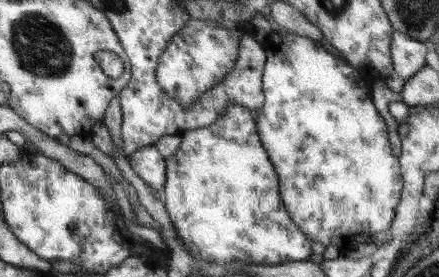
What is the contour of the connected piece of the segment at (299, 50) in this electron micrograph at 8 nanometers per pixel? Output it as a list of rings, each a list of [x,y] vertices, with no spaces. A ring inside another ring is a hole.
[[[279,26],[278,30],[271,33],[267,41],[269,48],[266,55],[265,71],[262,72],[262,87],[265,89],[265,103],[257,110],[259,120],[257,121],[258,135],[262,139],[263,148],[269,153],[270,160],[273,161],[277,169],[279,190],[282,195],[282,203],[286,211],[290,213],[291,220],[299,227],[301,232],[305,232],[311,240],[321,242],[324,247],[331,244],[342,244],[347,250],[356,252],[366,245],[373,245],[384,232],[390,229],[394,216],[397,214],[397,206],[401,202],[402,191],[405,190],[405,181],[402,179],[401,160],[391,148],[389,142],[389,130],[381,114],[375,110],[371,102],[371,92],[369,86],[363,80],[361,86],[361,74],[359,70],[345,63],[343,59],[328,52],[319,41],[311,40],[305,36],[290,34]]]

